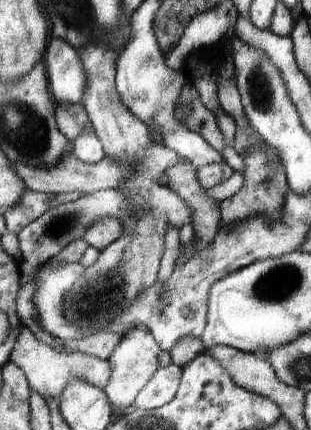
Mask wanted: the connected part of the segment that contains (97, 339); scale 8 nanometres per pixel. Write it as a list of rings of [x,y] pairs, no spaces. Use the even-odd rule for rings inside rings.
[[[128,327],[122,333],[100,332],[78,339],[61,339],[60,343],[66,345],[66,353],[86,353],[86,355],[94,355],[102,361],[108,361],[113,355],[114,348],[118,347],[118,343],[126,337],[126,333],[130,333],[134,327]]]

